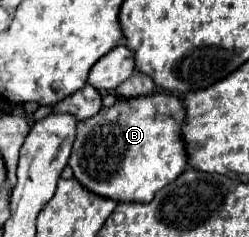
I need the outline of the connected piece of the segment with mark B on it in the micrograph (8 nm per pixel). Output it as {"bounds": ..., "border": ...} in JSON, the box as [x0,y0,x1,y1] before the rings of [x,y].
{"bounds":[69,93,189,203],"border":[[[153,93],[145,97],[119,99],[119,103],[115,103],[113,107],[103,107],[95,117],[77,123],[77,139],[73,143],[69,167],[73,169],[75,179],[97,195],[117,201],[149,203],[153,195],[161,191],[161,187],[177,179],[187,169],[189,157],[181,133],[183,123],[185,123],[185,105],[177,95]]]}

